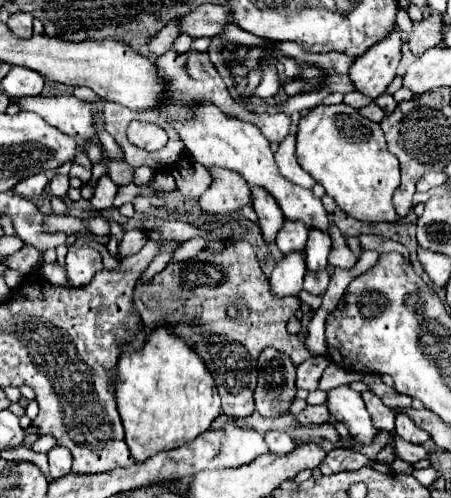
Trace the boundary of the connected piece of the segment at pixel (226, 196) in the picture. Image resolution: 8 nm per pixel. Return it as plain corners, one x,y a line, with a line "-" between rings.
209,168
209,170
213,172
213,184
199,198
199,206
205,212
229,214
237,212
239,208
251,202
251,190
239,174
225,168

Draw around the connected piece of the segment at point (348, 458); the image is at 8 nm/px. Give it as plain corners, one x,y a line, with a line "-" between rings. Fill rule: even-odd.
335,448
335,450
327,452
319,470
323,474
335,474
335,472
343,472
343,470
359,470
359,468
369,466
369,464
371,464
371,460
367,456
355,452
355,450

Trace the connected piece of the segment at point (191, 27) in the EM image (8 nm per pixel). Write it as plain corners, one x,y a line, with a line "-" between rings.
201,4
181,20
181,32
187,32
193,38
199,36
217,36
227,24
233,22
233,14
227,6
219,4

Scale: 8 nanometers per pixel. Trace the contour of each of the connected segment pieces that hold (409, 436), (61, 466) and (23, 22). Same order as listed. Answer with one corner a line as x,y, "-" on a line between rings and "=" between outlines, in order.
397,414
395,434
401,436
403,440
411,442
411,444
425,444
429,440
429,434
425,430
421,430
419,426
415,426
415,422
409,416
403,416
403,414
=
55,444
49,450
49,470
53,478
65,476
71,472
71,452
69,448
59,448
59,444
=
15,12
7,21
7,25
15,35
29,38
33,36
31,22
33,22
33,16
29,16
27,12

